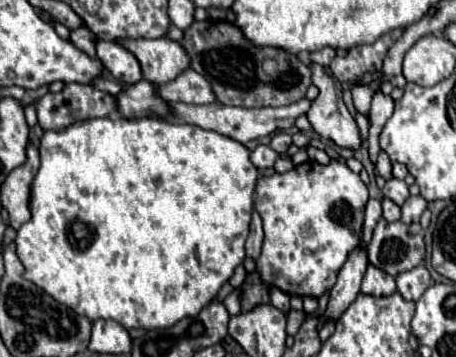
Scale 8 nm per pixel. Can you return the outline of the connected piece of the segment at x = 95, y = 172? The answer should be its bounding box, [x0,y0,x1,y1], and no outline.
[17,117,257,329]

